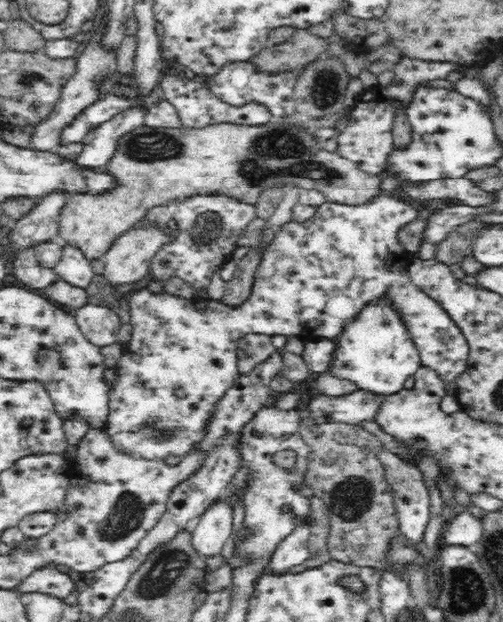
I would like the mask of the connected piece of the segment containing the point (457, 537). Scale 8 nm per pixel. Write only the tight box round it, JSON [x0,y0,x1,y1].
[442,512,483,547]

